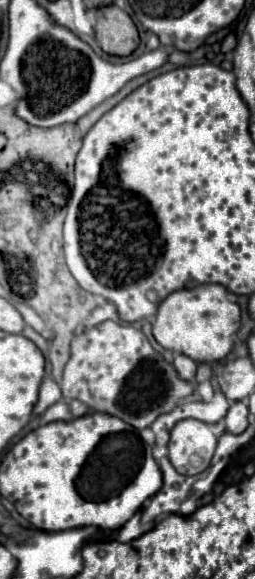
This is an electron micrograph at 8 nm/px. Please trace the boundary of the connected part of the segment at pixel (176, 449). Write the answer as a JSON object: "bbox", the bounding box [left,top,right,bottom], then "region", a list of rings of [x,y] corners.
{"bbox":[168,419,218,475],"region":[[[184,419],[174,425],[168,443],[168,459],[182,475],[202,473],[216,451],[218,437],[212,435],[206,423],[196,419]]]}

